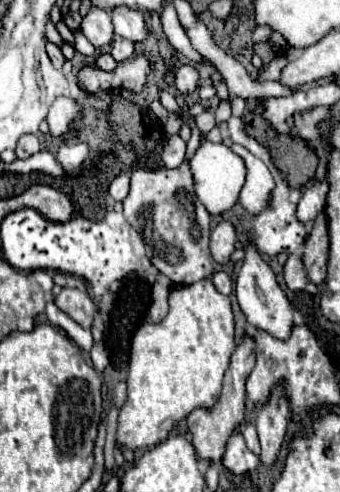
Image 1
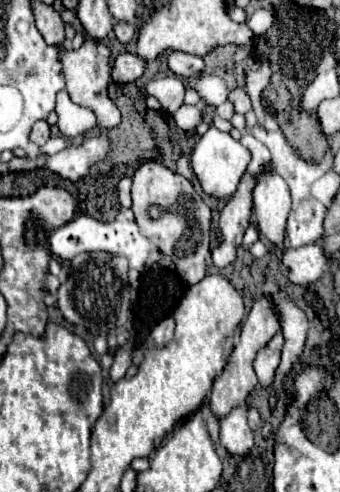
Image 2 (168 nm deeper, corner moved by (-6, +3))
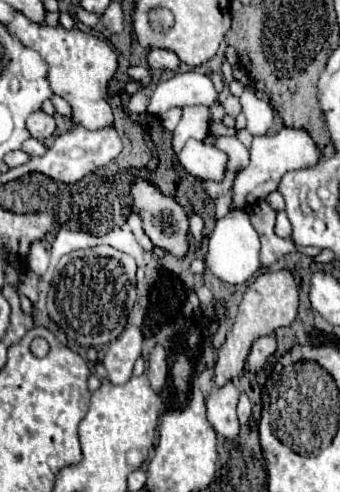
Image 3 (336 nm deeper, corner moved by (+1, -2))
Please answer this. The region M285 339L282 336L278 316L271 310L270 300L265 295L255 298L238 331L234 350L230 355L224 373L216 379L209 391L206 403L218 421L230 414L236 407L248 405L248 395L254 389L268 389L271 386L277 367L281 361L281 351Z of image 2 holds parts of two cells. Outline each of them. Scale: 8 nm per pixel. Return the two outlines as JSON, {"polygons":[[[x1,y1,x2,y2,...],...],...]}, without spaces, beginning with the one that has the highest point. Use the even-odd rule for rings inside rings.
{"polygons":[[[265,295,255,298,251,311,246,314,240,331,238,331,238,339,236,339,234,350,230,355,228,366,224,373,216,379,212,390,209,391,209,396,207,396,206,403,209,410,218,421,230,414,236,407,248,405,249,402,246,402,248,395,254,389,259,389,257,375,253,368,254,358,260,349,279,332,281,332,280,322,278,322,278,316,271,310,270,300]],[[282,332,276,333,254,358,253,368,257,375,259,387,262,390,268,389,274,380,277,367,281,361,284,342]]]}

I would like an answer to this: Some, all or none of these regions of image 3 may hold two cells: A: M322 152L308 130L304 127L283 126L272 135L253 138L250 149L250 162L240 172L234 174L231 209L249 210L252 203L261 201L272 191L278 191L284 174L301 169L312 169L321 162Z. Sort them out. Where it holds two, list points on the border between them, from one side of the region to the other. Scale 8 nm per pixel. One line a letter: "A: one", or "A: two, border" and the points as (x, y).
A: one

